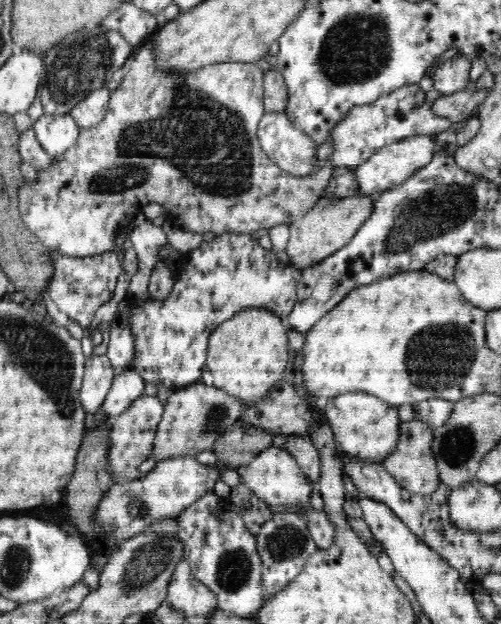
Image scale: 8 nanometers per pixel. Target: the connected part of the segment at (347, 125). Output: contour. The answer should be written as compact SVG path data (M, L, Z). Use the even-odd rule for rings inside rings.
M418 83L402 84L392 93L386 93L382 97L368 104L357 104L352 107L336 124L333 125L332 141L336 151L332 153L332 165L340 167L346 165L351 169L357 168L381 147L400 141L401 139L418 135L435 135L444 133L453 123L447 117L435 114L430 103L424 99L424 91ZM400 109L403 116L396 116Z

